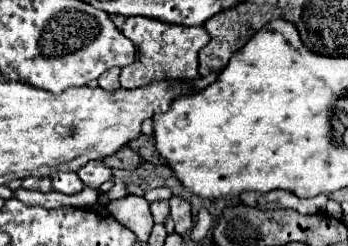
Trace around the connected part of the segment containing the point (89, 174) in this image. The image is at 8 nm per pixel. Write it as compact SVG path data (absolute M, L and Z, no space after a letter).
M87 162L77 174L79 174L81 182L91 188L99 188L103 182L113 178L111 168L107 168L103 162Z

